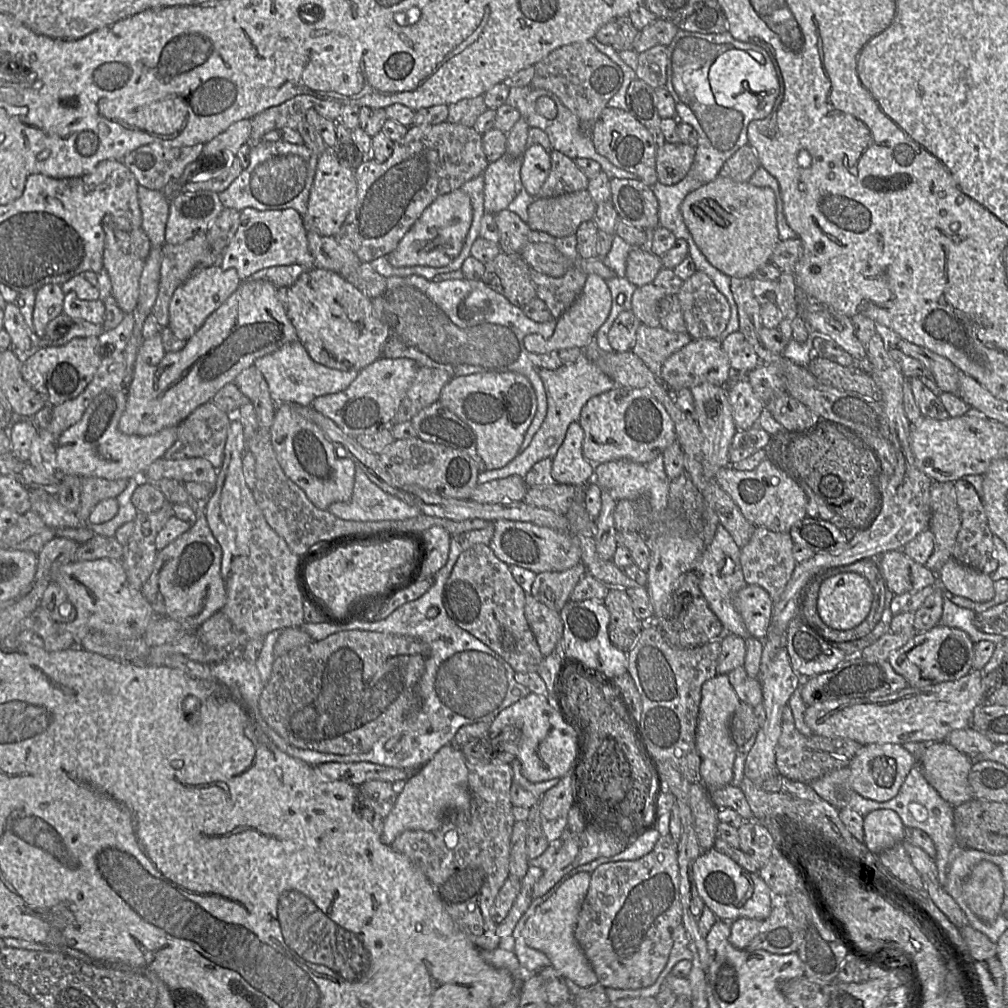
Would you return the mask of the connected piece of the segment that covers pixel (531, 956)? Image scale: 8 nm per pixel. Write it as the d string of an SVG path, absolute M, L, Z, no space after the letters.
M559 883L542 897L533 899L529 908L520 918L513 931L513 936L515 938L514 953L526 973L537 973L551 964L545 953L533 949L526 944L522 933L528 919L535 913L537 907L552 895L557 890L558 886Z

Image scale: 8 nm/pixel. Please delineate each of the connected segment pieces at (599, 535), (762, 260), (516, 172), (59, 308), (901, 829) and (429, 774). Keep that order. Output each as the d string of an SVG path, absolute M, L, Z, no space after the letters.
M602 490L601 503L600 513L595 521L595 546L603 560L611 561L618 547L616 540L618 531L614 519L617 501L606 490Z
M718 176L690 192L681 203L680 210L685 225L702 254L712 266L731 278L753 277L759 268L771 262L772 254L780 242L776 198L768 187L757 187L749 182L737 182Z
M508 155L488 163L484 171L484 212L496 214L507 209L519 192L524 188L520 169L522 158L510 158Z
M47 284L36 291L33 326L37 337L43 337L47 324L63 313L65 295L59 284Z
M888 809L872 811L864 816L864 844L875 855L905 840L906 828L899 815Z
M452 745L441 747L433 758L405 780L395 804L383 820L382 841L392 845L406 830L435 831L448 811L469 809L471 793L468 788L468 761L461 750Z

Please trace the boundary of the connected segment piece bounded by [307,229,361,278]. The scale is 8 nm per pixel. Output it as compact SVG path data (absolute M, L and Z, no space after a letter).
M309 229L307 241L314 258L314 268L336 272L343 278L355 273L359 268L359 258L351 250L340 245L333 236L322 236Z

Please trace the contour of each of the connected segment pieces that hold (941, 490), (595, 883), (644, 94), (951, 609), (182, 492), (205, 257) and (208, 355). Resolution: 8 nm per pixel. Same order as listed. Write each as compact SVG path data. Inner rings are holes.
M932 481L930 489L931 519L929 527L934 535L934 549L925 566L938 573L951 559L952 550L961 526L954 482Z
M669 834L660 836L652 851L642 858L605 863L591 873L575 938L591 963L598 983L615 989L642 989L655 983L668 962L673 932L682 923L679 887L678 843Z
M633 80L626 91L627 111L643 124L653 136L657 146L666 143L660 128L662 118L657 110L657 95L655 88L642 80Z
M944 598L940 624L964 631L974 643L981 640L988 640L997 645L1002 644L1005 639L1004 636L988 634L976 628L974 625L975 616L976 613L973 610L960 607L952 601Z
M173 479L145 480L160 490L167 502L191 507L196 514L196 521L190 529L157 552L153 570L143 584L141 592L150 603L158 617L167 617L180 622L189 632L195 632L203 622L220 611L226 603L226 584L221 575L222 548L213 536L206 518L202 502L196 501L185 489L184 484Z
M200 233L181 244L164 244L158 295L153 315L161 327L169 322L169 304L175 290L196 270L218 265L219 254L210 246L206 233Z
M246 280L227 300L211 313L198 331L179 351L167 352L158 365L148 365L137 355L132 381L127 390L127 402L118 428L127 435L149 436L161 430L178 426L199 406L211 402L214 395L245 368L287 343L295 342L297 335L286 308L279 298L279 288L266 280Z

